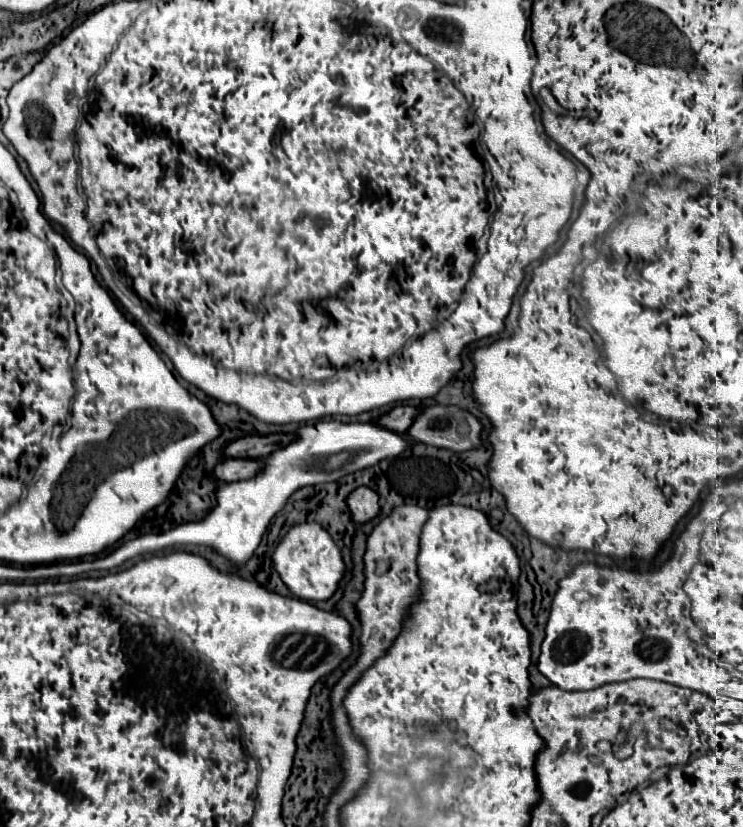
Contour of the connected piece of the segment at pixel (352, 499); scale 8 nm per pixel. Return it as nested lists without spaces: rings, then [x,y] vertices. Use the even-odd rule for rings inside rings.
[[[359,487],[347,497],[347,505],[355,523],[367,523],[379,515],[379,493],[369,487]]]

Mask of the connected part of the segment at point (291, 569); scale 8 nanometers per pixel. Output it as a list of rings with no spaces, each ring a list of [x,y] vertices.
[[[315,521],[295,523],[275,547],[271,559],[287,589],[303,601],[327,601],[329,597],[333,597],[339,581],[345,575],[345,561],[341,557],[339,545],[333,541],[331,533]]]

